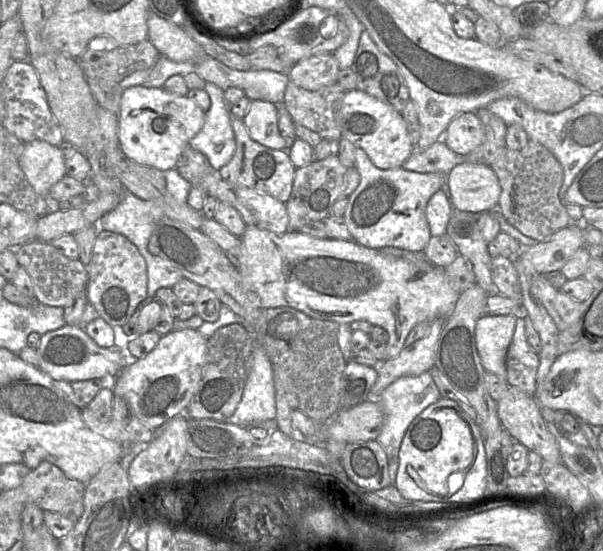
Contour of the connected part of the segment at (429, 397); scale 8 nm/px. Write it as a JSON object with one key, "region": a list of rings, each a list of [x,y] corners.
{"region":[[[429,371],[418,376],[404,376],[390,384],[378,397],[384,410],[385,420],[382,431],[376,439],[384,448],[388,458],[389,475],[394,484],[394,478],[399,465],[399,450],[403,437],[412,421],[427,407],[442,398]]]}

